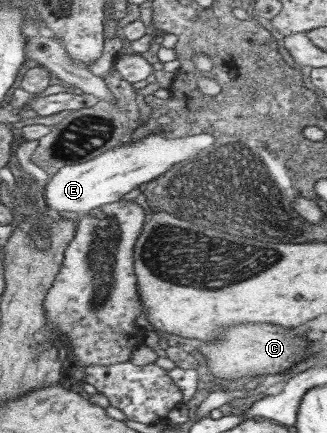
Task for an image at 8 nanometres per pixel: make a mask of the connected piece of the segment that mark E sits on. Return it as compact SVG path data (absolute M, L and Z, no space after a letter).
M146 135L140 140L129 140L102 155L94 155L90 160L64 166L51 176L46 183L46 207L53 211L74 211L81 216L97 207L118 201L126 193L136 189L142 183L149 184L156 175L164 175L172 167L172 163L180 163L192 159L192 155L200 155L200 151L212 145L210 135L192 135L168 139L167 135Z

